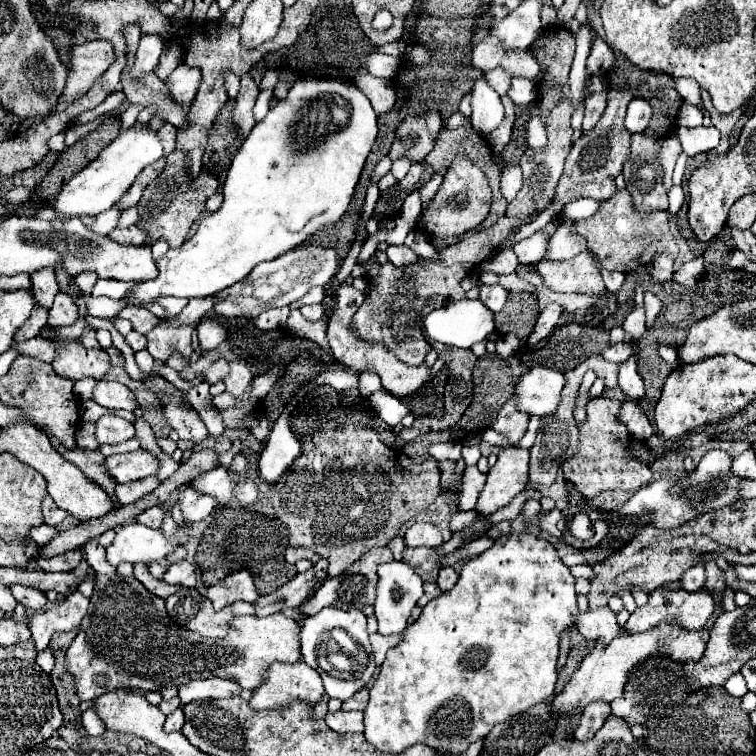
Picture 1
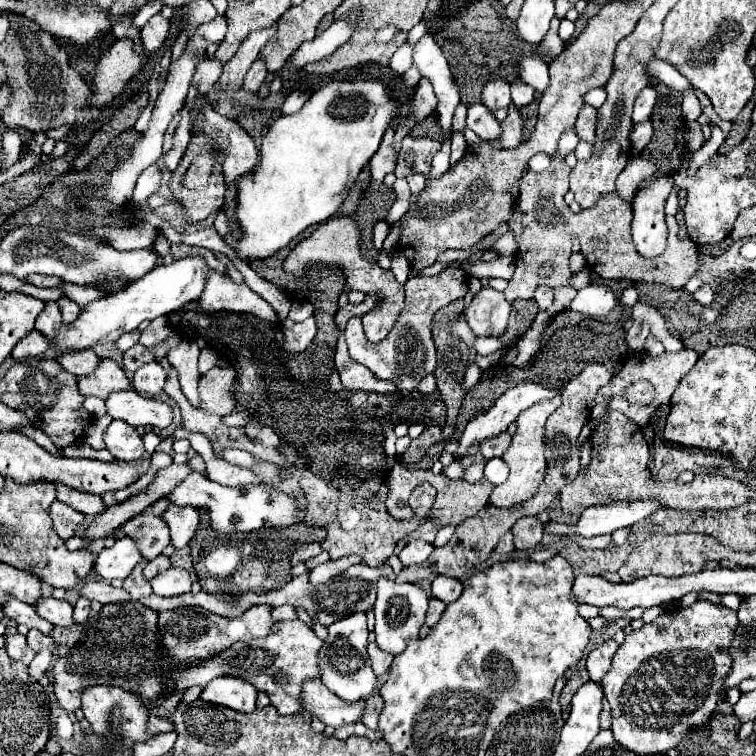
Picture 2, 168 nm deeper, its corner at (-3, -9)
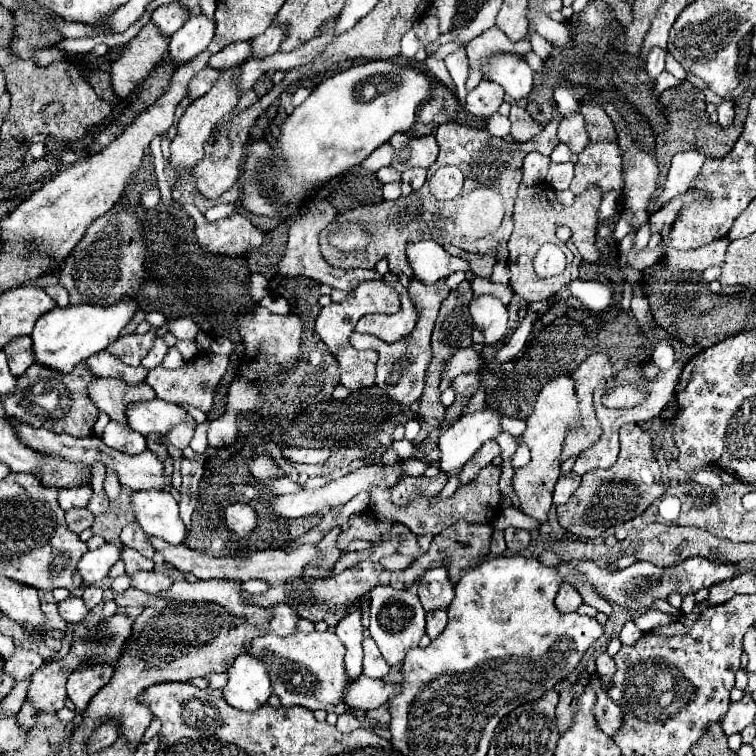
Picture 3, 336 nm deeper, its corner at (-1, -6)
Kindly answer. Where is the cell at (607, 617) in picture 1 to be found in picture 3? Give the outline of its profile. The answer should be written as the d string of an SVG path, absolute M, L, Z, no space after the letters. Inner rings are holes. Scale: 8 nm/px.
M601 653L601 655L595 659L595 665L597 665L597 673L599 673L599 675L613 675L613 673L615 673L615 661L613 661L613 657L609 657L607 653Z

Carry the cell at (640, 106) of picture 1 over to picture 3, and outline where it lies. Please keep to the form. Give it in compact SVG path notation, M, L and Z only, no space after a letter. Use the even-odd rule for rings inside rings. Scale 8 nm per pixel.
M653 49L645 61L645 71L649 75L649 81L655 83L657 77L665 71L665 53L667 51L661 51L661 49Z

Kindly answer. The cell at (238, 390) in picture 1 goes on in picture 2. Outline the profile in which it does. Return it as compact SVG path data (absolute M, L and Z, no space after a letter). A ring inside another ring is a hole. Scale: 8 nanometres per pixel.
M233 366L211 368L205 376L199 378L199 400L201 410L217 416L231 414L235 410L235 398L229 392L235 382Z

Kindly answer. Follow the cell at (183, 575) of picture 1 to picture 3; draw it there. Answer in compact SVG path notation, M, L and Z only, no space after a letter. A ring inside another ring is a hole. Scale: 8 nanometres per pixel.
M153 569L153 571L135 573L131 585L141 591L147 591L147 593L159 593L159 591L165 591L167 587L171 587L173 583L175 583L175 579L167 571Z

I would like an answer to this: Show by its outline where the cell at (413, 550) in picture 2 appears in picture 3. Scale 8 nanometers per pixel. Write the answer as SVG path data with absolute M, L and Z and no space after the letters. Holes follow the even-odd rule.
M395 553L395 555L383 557L379 563L381 563L387 571L401 571L401 569L407 569L407 567L413 563L413 557L407 557L407 555Z

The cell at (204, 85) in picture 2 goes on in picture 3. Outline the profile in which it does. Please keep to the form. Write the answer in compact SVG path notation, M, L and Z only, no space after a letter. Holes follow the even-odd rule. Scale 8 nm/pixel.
M243 41L243 43L231 43L231 45L227 45L225 49L221 49L219 53L211 55L207 67L217 69L217 71L223 71L223 69L233 67L233 65L239 63L239 61L249 59L249 55L251 55L251 43L249 43L249 41Z

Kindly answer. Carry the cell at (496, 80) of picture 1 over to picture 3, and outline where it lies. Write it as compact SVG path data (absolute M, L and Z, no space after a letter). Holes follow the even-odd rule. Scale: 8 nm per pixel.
M483 79L469 95L467 95L467 103L465 103L465 111L475 115L475 117L489 117L493 115L499 105L503 103L505 91L503 87L499 87L497 83L491 83L487 79Z

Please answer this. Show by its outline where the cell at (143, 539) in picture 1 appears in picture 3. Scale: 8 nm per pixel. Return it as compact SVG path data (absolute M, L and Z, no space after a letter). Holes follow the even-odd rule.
M105 543L95 551L87 551L77 569L83 577L83 585L97 585L99 581L103 581L109 573L109 569L121 559L121 549L115 543Z

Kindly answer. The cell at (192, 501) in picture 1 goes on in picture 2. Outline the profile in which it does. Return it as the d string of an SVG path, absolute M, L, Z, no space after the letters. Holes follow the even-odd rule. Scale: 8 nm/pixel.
M171 504L161 514L161 518L167 522L169 536L171 536L171 544L177 550L189 544L189 540L193 538L195 530L199 526L199 512L195 508L179 508L179 506Z

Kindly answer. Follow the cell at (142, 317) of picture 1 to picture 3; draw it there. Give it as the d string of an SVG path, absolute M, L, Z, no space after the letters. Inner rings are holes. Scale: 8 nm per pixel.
M177 341L175 345L179 349L179 353L186 361L190 361L197 356L199 353L195 341Z

